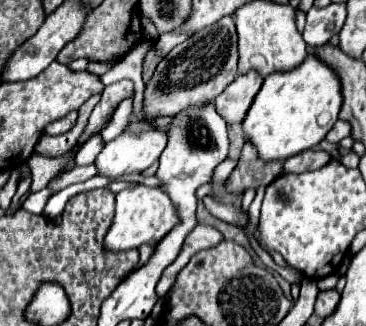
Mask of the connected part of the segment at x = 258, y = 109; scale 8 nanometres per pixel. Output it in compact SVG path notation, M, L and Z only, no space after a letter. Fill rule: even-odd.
M311 54L295 72L275 72L265 78L251 108L247 110L241 128L263 162L287 160L303 150L315 148L333 128L341 108L339 78L327 64Z

